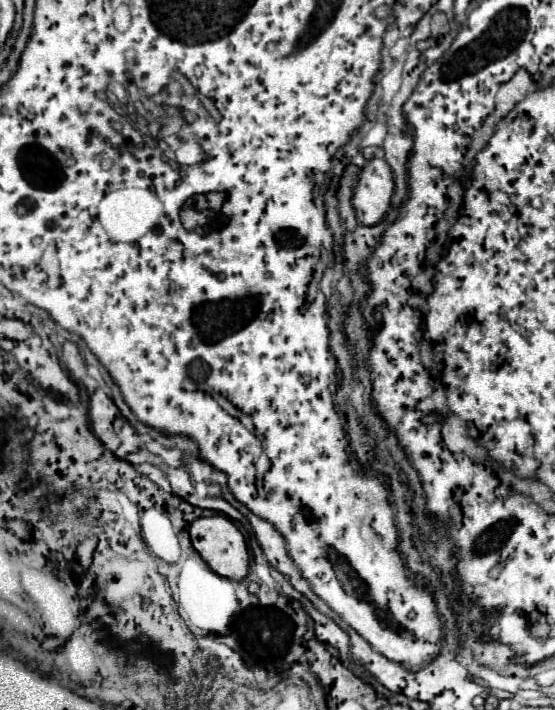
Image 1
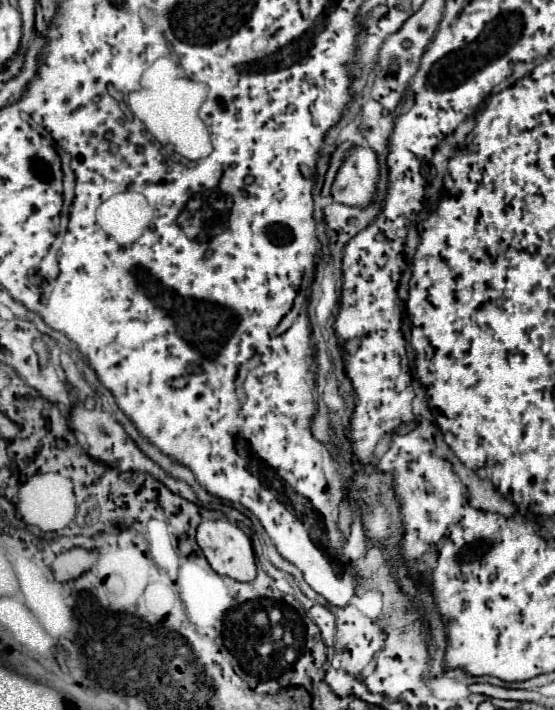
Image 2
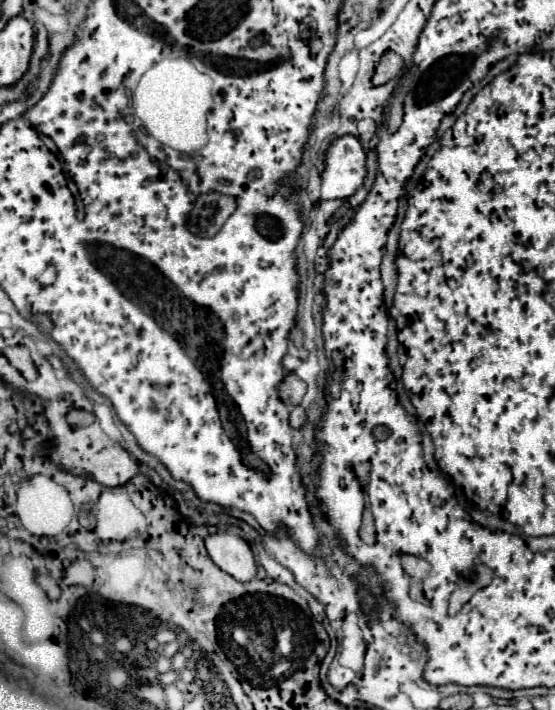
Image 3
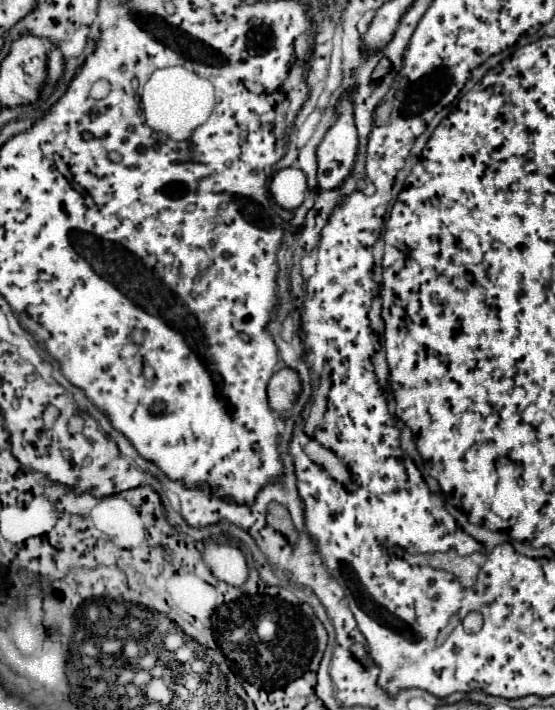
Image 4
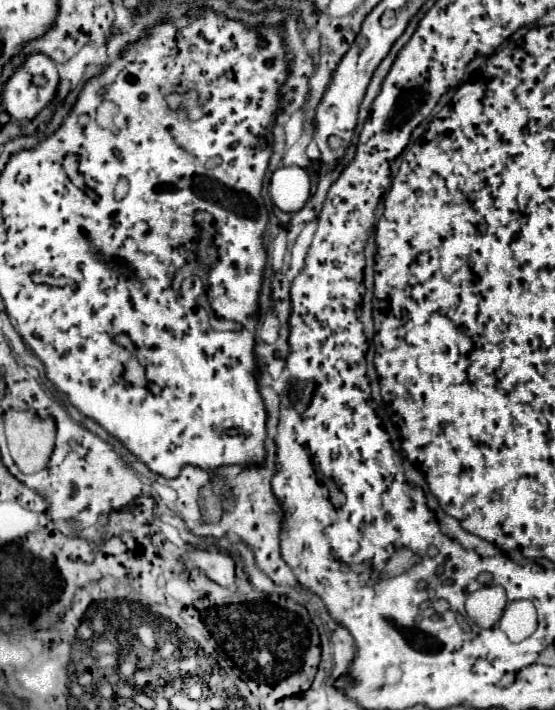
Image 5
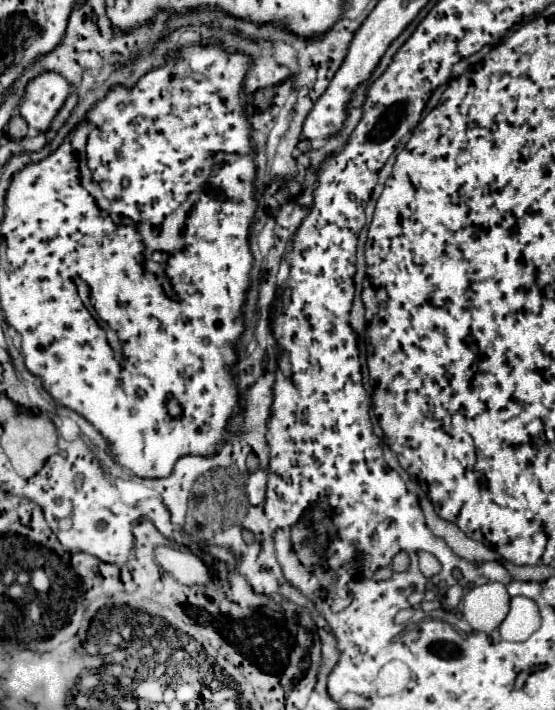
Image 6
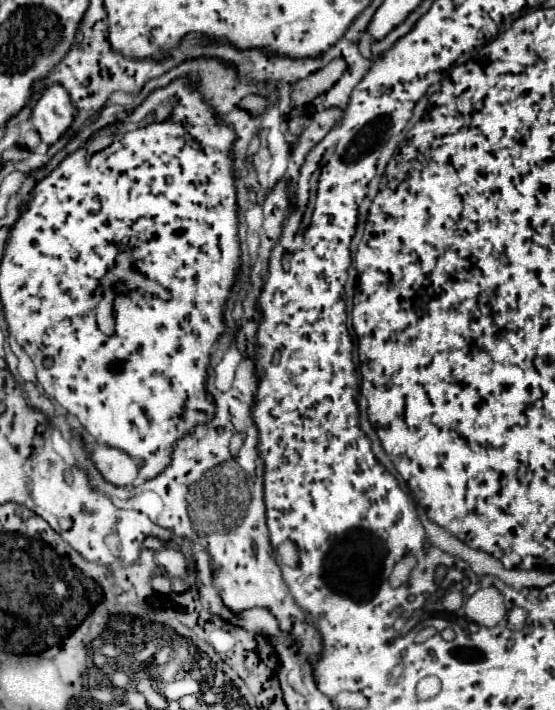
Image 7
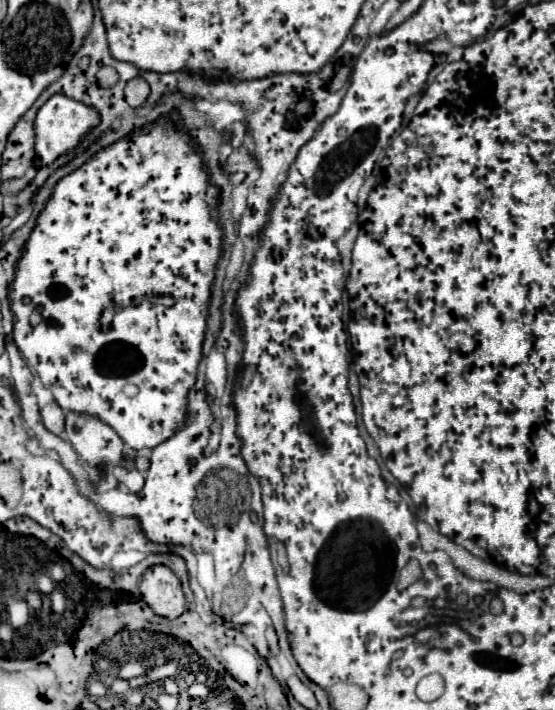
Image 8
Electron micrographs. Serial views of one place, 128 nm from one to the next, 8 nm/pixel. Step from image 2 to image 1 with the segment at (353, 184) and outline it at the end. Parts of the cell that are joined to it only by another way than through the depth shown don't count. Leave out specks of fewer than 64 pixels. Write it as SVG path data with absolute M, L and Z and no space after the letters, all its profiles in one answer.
M374 156L364 162L360 168L358 184L352 192L352 204L356 210L356 218L364 226L372 226L380 222L390 208L390 198L394 192L392 170L386 160Z

